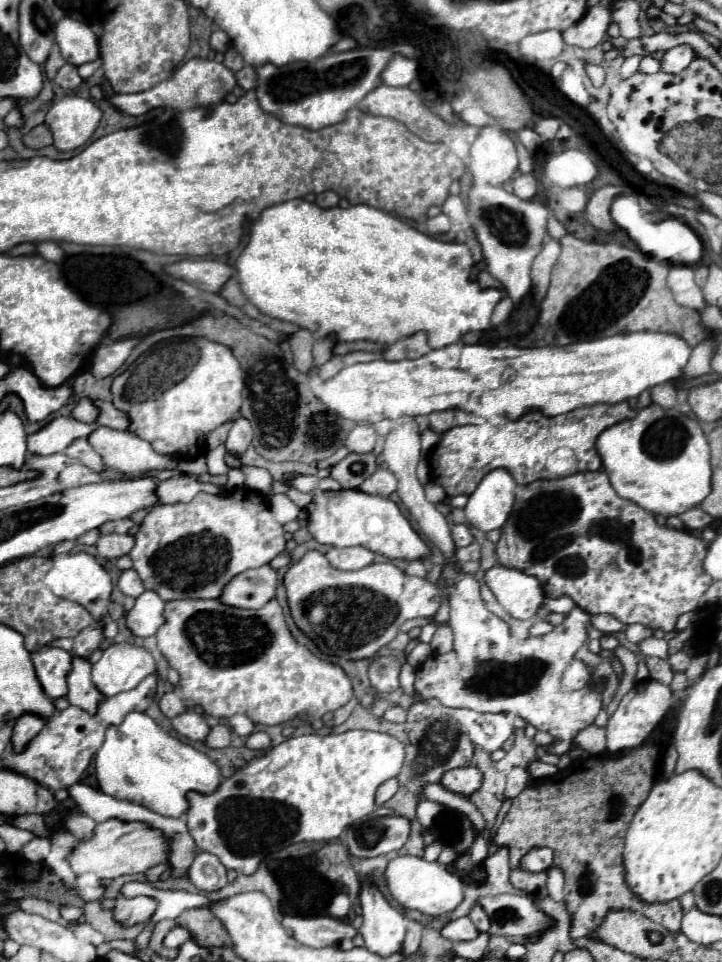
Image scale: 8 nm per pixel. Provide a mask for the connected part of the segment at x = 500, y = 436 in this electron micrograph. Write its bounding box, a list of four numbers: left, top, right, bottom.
[412,401,636,497]

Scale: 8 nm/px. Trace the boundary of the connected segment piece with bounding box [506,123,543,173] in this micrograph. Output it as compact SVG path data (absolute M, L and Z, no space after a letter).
M533 123L532 127L522 127L518 131L506 131L508 137L512 139L518 155L518 169L522 173L533 172L533 164L536 164L536 149L542 145L542 140L536 134Z

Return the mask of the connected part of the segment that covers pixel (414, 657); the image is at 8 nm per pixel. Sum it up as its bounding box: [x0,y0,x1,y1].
[406,643,430,667]

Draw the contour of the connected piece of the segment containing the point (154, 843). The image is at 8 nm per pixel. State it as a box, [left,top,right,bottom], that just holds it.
[70,819,170,879]

